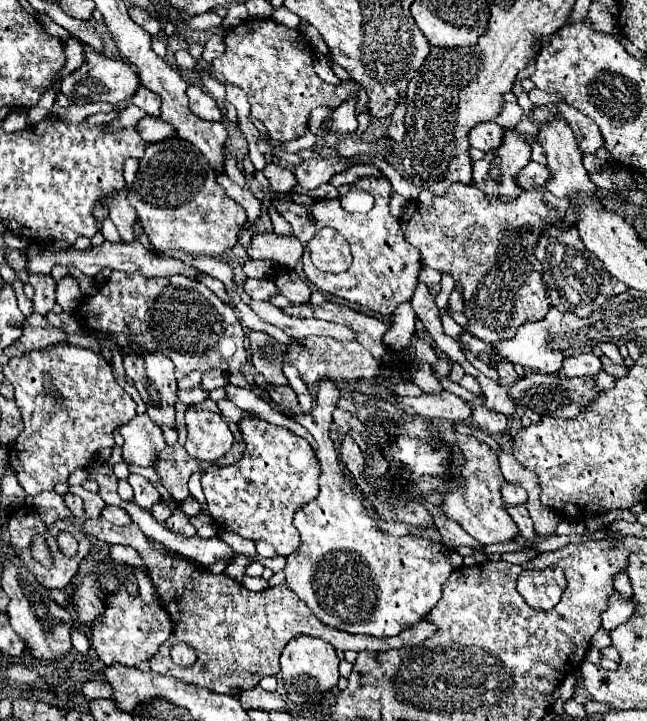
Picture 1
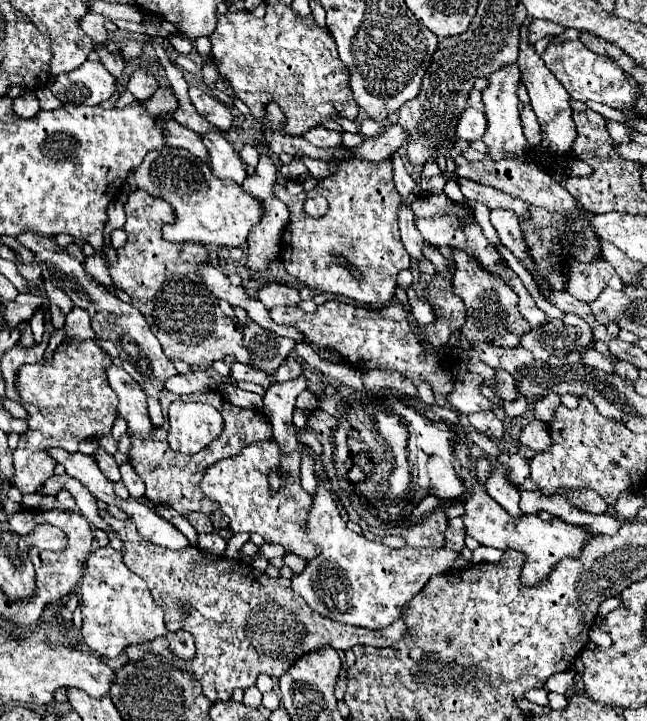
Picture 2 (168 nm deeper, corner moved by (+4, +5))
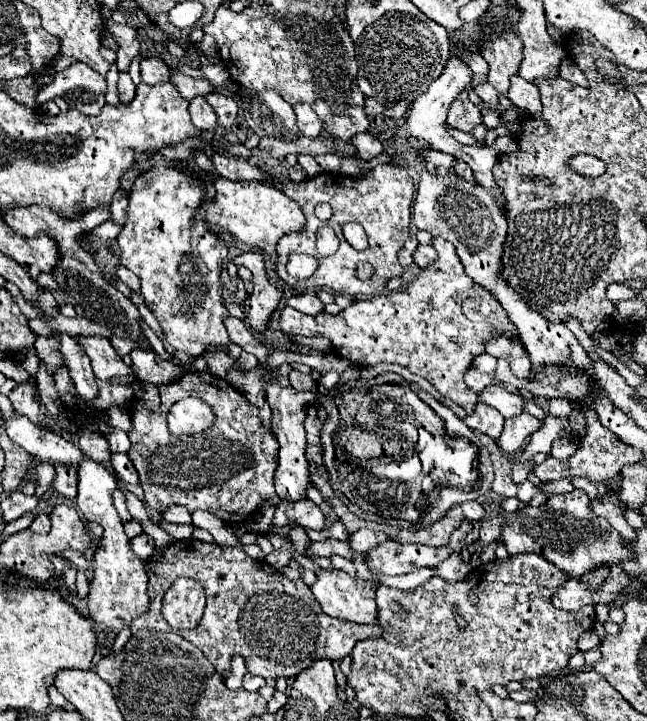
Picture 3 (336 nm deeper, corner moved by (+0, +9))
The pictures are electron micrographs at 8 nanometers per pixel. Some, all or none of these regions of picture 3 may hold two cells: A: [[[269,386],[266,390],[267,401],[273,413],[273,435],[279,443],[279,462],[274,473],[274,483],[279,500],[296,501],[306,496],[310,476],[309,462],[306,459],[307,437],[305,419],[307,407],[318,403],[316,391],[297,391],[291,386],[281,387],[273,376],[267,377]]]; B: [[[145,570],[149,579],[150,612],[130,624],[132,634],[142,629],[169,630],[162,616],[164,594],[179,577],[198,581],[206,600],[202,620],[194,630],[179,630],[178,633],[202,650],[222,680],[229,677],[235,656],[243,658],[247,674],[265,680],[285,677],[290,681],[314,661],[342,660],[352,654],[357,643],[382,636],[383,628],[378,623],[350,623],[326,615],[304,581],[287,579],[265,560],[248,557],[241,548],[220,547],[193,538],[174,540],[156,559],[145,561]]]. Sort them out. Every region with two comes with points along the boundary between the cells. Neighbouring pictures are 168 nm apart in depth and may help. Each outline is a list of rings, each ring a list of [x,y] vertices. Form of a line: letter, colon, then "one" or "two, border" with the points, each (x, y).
A: one
B: one

